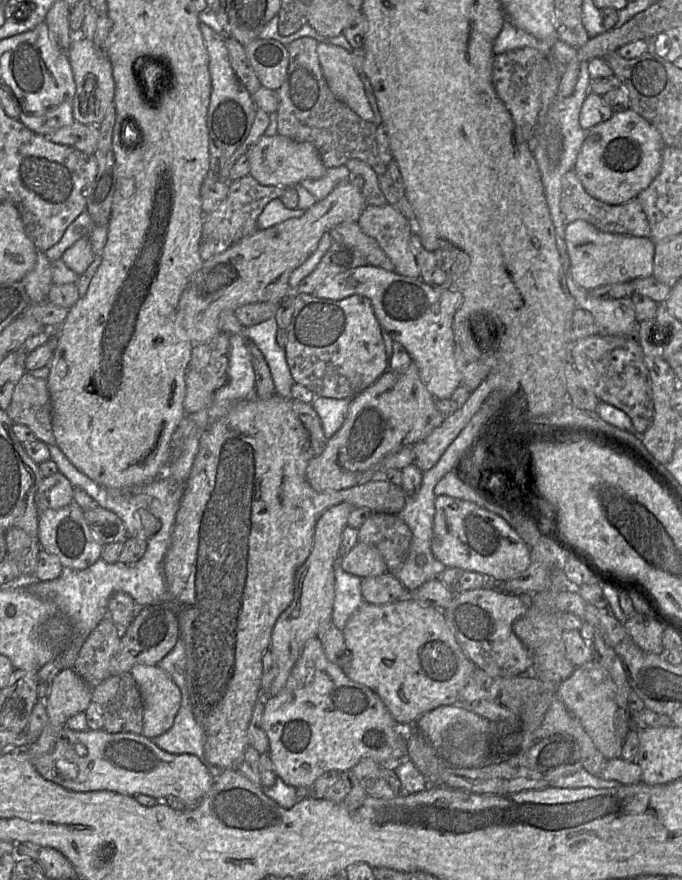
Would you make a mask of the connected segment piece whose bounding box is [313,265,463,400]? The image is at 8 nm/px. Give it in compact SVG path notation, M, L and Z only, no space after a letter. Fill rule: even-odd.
M365 265L337 274L320 285L313 295L331 300L342 300L352 295L367 298L382 329L391 335L393 341L397 341L405 347L418 367L421 380L436 399L451 399L453 392L462 384L463 378L457 366L453 333L453 319L456 310L461 305L462 294L455 287L436 288L426 284L420 277L406 277L395 271Z

